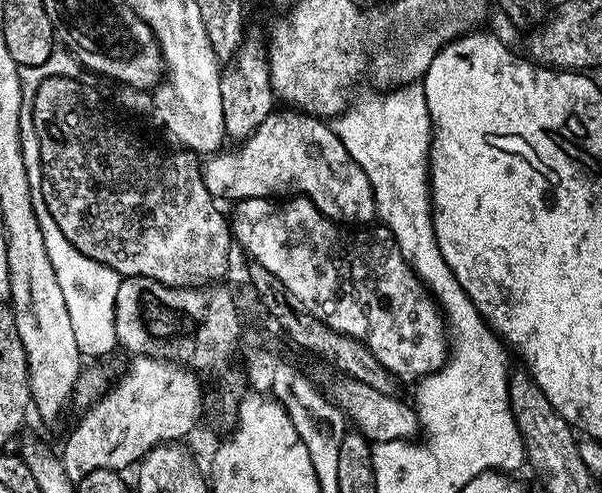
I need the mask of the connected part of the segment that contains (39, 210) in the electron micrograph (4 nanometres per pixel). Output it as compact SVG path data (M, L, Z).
M25 84L22 88L22 111L19 117L19 140L22 144L23 163L30 180L30 196L34 204L34 212L38 216L38 224L42 228L42 238L46 240L46 254L50 256L50 264L54 264L54 274L58 276L58 284L62 287L62 297L66 300L66 312L70 312L70 325L74 328L74 340L78 340L81 355L100 358L112 349L117 349L116 340L116 301L122 275L106 264L78 252L70 240L58 228L58 220L50 212L46 201L46 183L44 167L41 164L41 143L33 116L34 100L38 86Z

